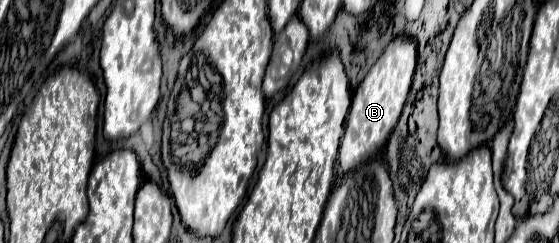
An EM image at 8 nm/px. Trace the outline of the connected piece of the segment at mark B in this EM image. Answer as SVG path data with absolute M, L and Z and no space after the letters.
M396 37L380 55L380 59L372 65L364 81L358 85L352 97L350 113L346 117L346 131L338 150L338 177L343 178L354 171L358 165L362 165L366 159L372 159L384 147L386 139L390 137L390 131L396 127L400 113L404 109L412 85L414 67L416 67L416 43L404 37Z

